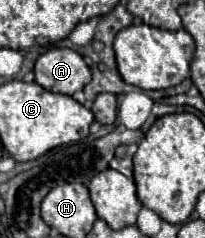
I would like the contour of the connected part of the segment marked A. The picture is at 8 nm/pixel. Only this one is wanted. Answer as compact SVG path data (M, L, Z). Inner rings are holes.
M52 48L44 52L36 60L34 74L42 88L70 96L92 80L88 64L72 48Z

